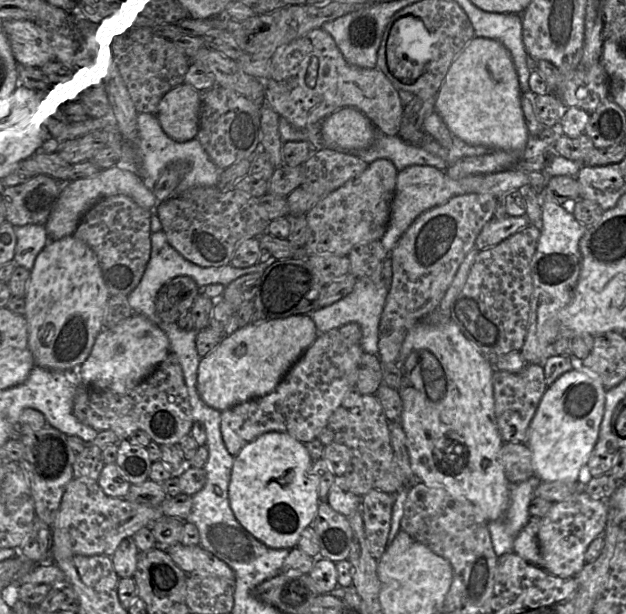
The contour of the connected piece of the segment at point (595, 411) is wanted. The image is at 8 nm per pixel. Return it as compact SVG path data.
M583 368L563 373L547 387L530 423L526 443L532 453L534 475L541 482L581 483L585 466L597 443L606 389Z

